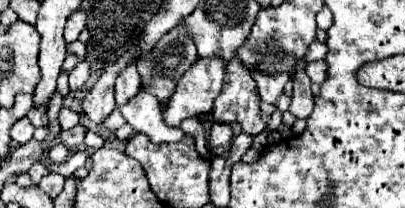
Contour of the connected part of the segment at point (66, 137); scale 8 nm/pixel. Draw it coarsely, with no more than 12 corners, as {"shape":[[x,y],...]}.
{"shape":[[81,124],[61,132],[57,140],[65,146],[83,144],[87,128]]}

